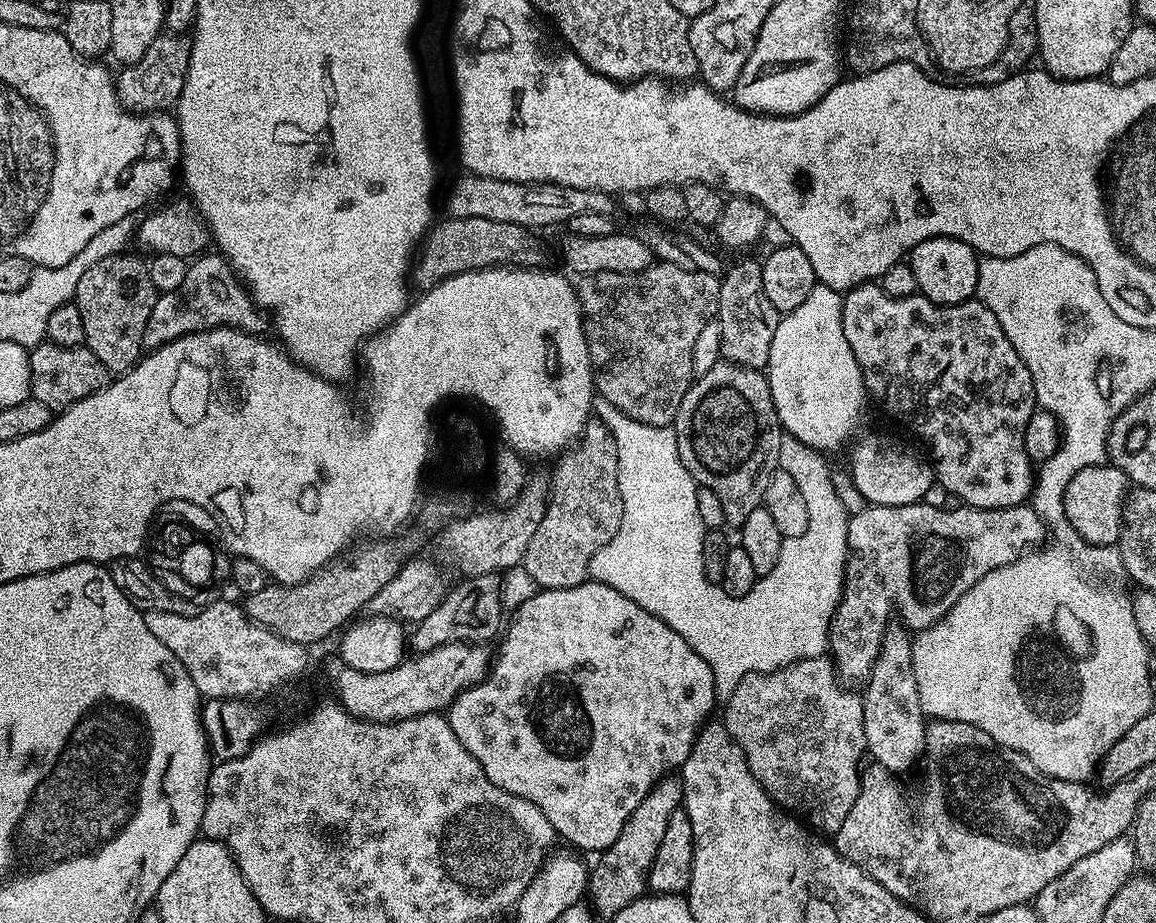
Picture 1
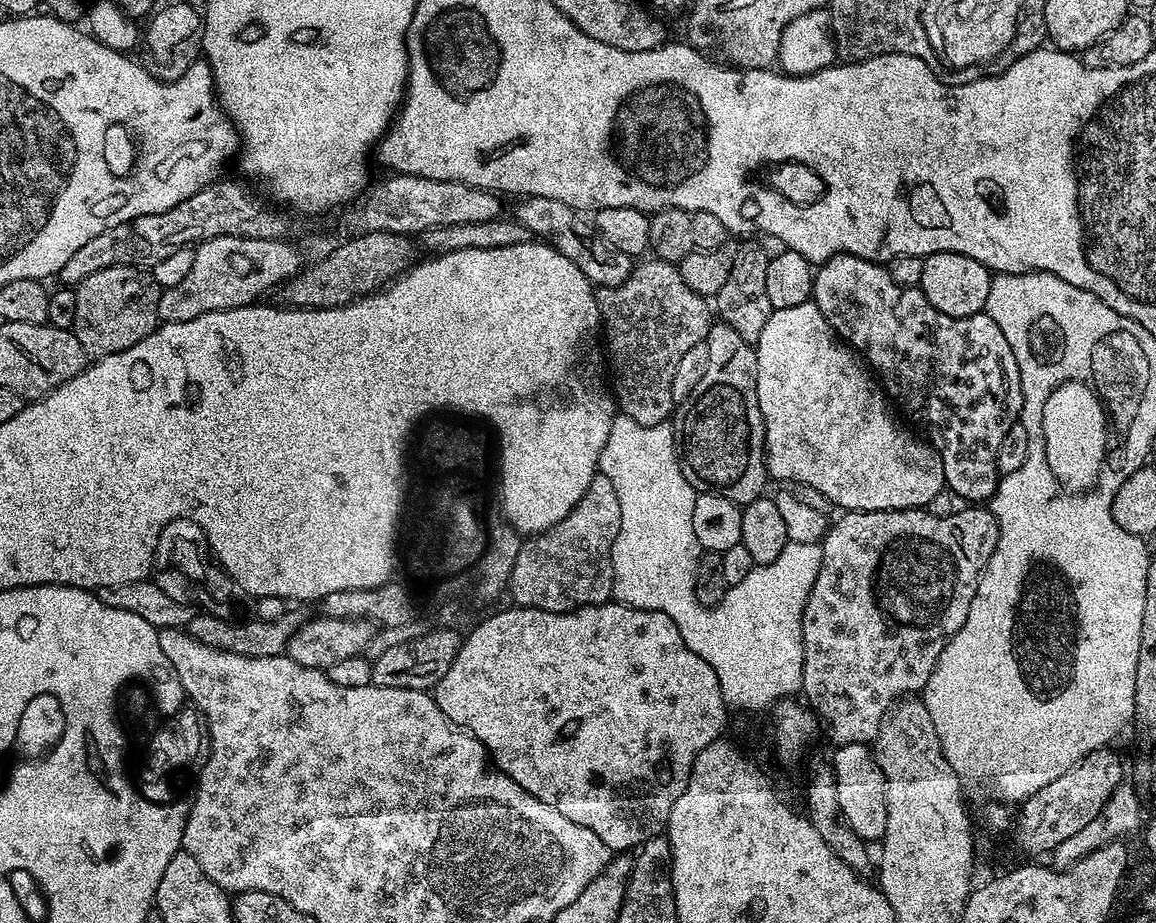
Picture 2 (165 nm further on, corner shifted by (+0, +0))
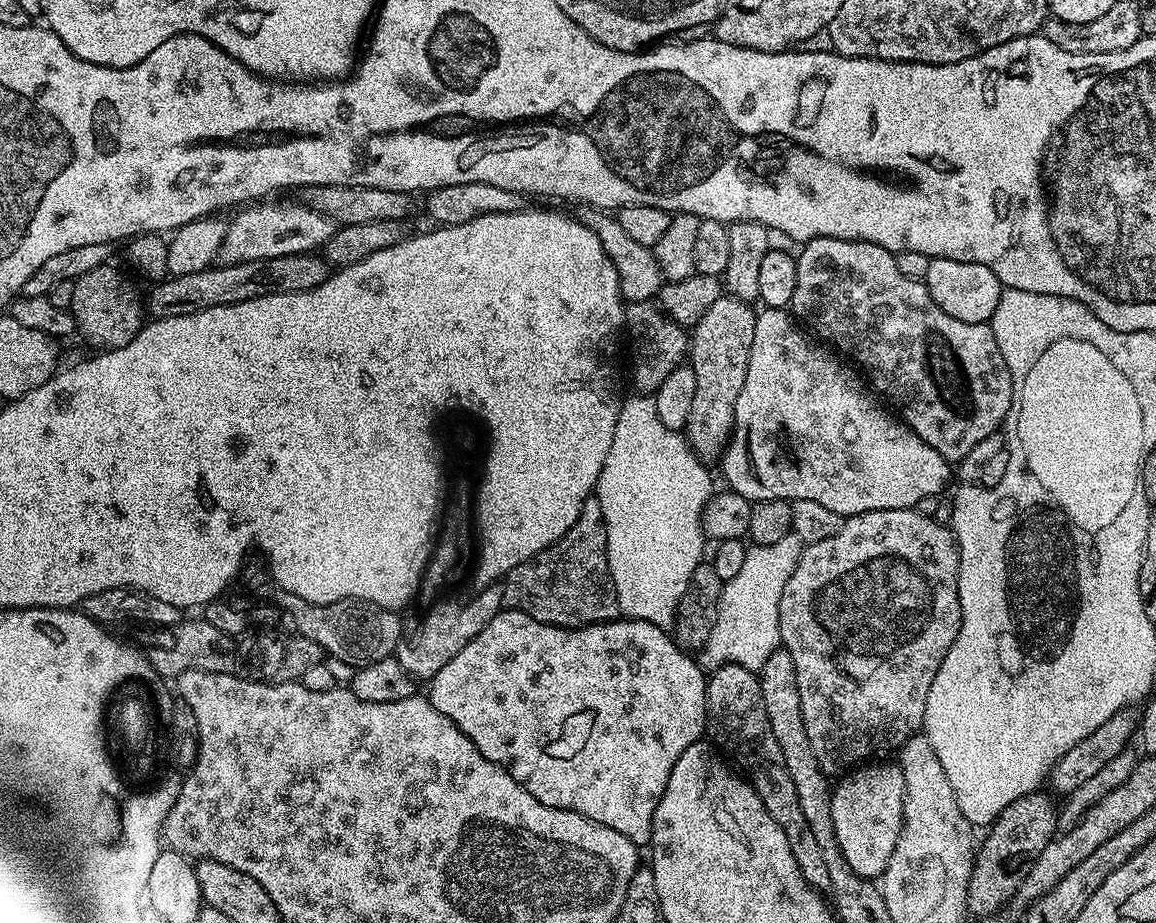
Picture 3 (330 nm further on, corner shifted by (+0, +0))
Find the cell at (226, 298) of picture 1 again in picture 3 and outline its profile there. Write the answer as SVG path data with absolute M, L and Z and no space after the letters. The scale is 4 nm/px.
M267 204L248 206L240 210L245 212L235 213L237 216L230 220L226 238L220 247L223 263L241 264L299 252L315 253L323 249L331 239L334 231L333 221L315 207L303 208L300 204Z

